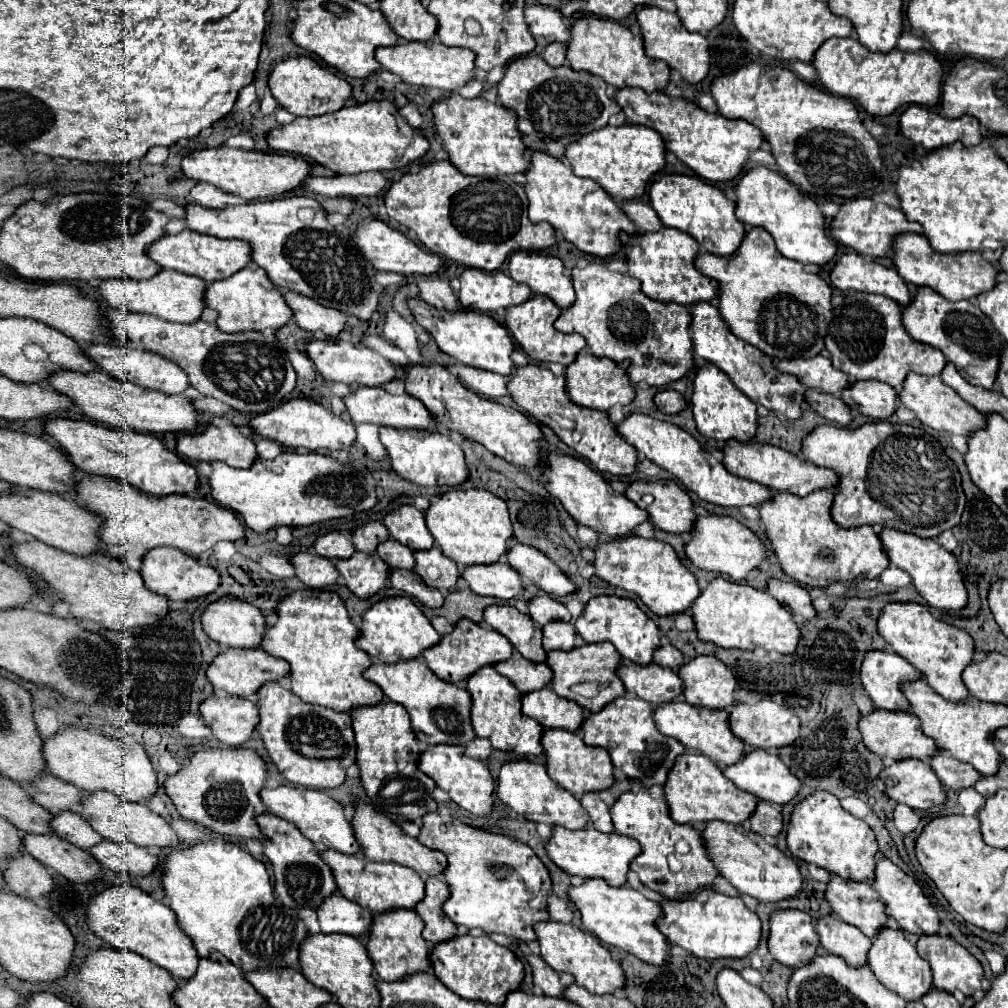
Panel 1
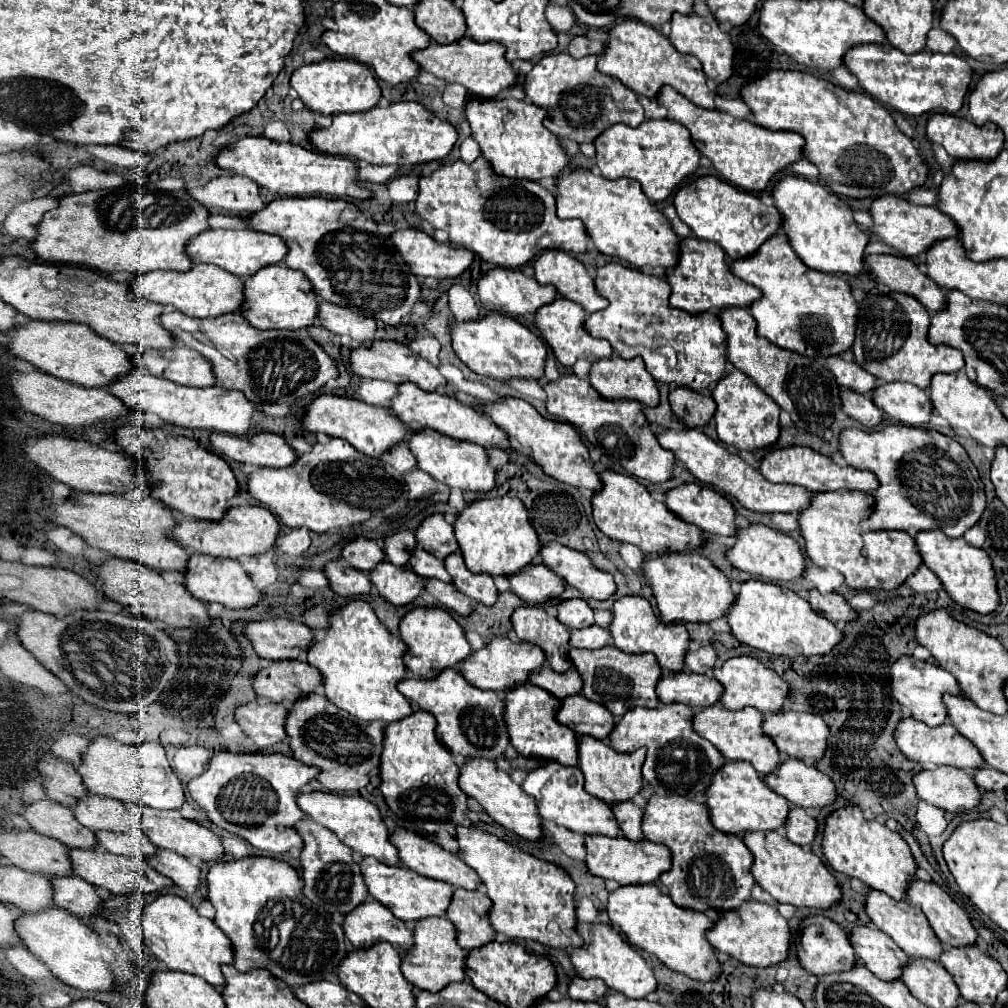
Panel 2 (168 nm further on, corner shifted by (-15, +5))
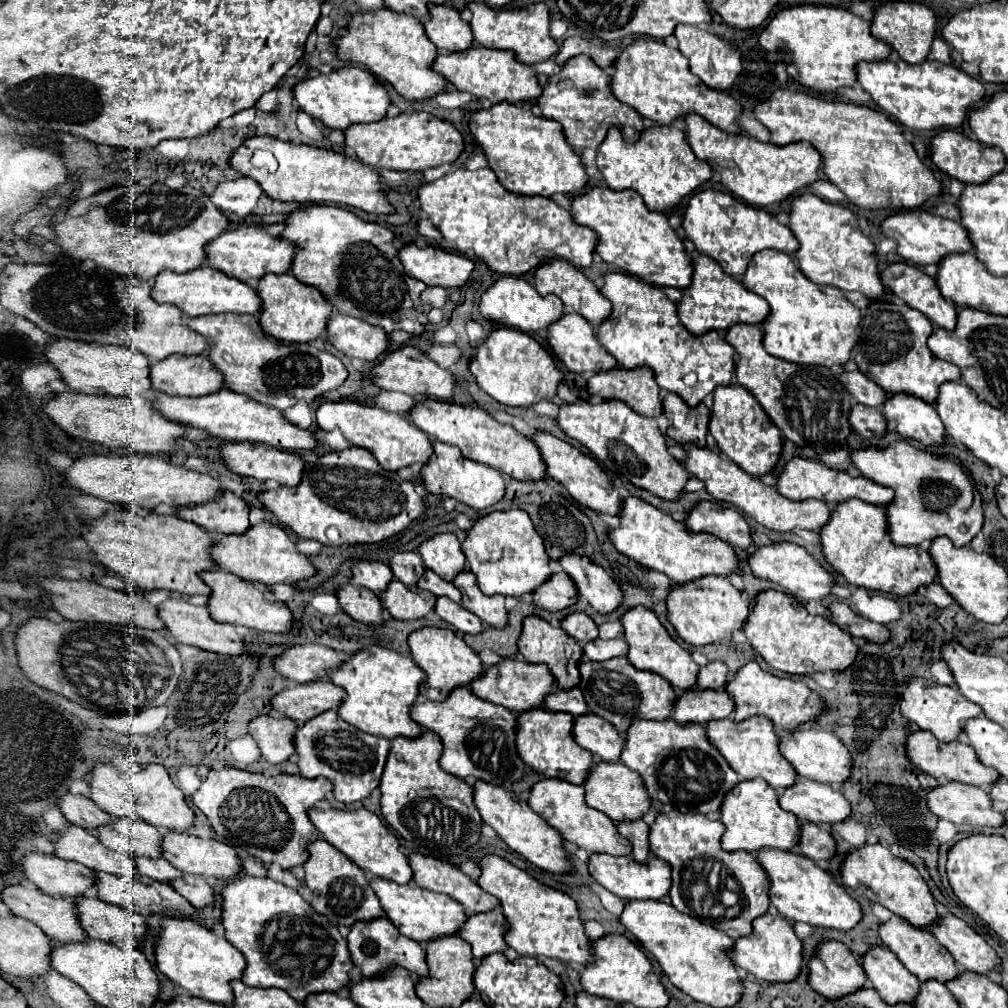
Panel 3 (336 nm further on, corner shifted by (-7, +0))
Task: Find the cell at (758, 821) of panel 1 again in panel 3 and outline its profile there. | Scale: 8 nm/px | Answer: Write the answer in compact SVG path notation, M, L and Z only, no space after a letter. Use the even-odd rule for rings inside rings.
M803 824L799 834L799 848L801 854L819 862L819 860L831 860L837 854L837 842L831 836L829 830L817 826L817 824Z

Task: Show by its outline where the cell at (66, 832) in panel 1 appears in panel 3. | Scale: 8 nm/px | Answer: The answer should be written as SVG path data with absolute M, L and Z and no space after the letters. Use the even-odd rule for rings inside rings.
M135 858L137 866L139 866L139 872L151 880L157 880L157 882L165 882L165 884L171 884L173 880L177 880L181 876L181 872L177 868L173 868L165 858L159 858L159 860L149 860L149 858Z

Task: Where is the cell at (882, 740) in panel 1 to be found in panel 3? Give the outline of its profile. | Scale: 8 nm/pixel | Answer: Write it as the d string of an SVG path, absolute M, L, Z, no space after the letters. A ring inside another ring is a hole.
M923 730L911 732L907 738L907 756L911 762L917 762L917 766L923 772L937 778L941 784L961 782L979 788L989 788L999 780L999 772L995 772L995 768L989 768L977 760L977 752L971 748L967 738L955 742L939 742L935 740L935 736L931 736L931 732L923 732Z

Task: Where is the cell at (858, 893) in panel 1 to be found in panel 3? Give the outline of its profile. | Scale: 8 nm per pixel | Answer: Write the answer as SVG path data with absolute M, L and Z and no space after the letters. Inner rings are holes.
M893 916L887 924L881 924L879 926L879 936L881 940L895 952L895 956L903 962L903 966L915 974L919 978L919 982L927 982L927 980L937 980L941 984L949 982L949 980L955 980L961 970L957 968L955 964L955 958L947 952L947 948L943 948L935 936L927 930L921 930L921 928L915 928L911 926L909 922L903 922L899 916Z

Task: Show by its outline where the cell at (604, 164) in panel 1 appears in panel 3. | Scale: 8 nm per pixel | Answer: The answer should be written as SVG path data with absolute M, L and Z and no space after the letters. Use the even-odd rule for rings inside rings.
M677 124L643 130L635 144L625 142L621 132L611 128L605 142L599 146L597 166L611 190L635 190L645 200L647 208L655 212L675 210L713 176L713 168L693 154L685 138L685 130Z

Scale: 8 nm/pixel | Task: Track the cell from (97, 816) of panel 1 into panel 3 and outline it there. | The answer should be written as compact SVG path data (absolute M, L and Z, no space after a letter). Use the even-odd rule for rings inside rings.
M167 832L163 836L163 858L167 858L167 862L171 862L175 868L179 868L185 874L209 876L217 880L231 880L241 872L241 862L239 862L235 848L219 840L203 840L191 834Z

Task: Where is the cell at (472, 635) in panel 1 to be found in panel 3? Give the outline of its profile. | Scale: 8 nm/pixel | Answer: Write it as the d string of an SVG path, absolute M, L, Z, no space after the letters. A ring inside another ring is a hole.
M505 658L501 664L487 668L483 676L479 676L477 680L471 682L471 690L479 698L483 698L491 704L499 704L515 714L543 708L543 702L553 692L553 686L555 686L555 678L551 676L547 666L529 664L525 660L511 660L511 658Z

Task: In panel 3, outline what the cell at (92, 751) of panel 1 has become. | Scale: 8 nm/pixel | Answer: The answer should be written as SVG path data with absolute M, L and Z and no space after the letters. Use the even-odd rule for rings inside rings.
M95 764L91 776L91 800L111 816L117 818L139 818L155 828L187 832L193 826L195 812L187 804L185 794L173 784L167 770L159 764L143 766L139 772L121 772L111 764Z

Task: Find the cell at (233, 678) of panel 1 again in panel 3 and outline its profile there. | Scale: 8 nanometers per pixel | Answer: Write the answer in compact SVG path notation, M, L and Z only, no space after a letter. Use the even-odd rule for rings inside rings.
M309 682L285 688L281 694L273 696L273 710L291 720L307 722L319 716L319 712L337 710L343 702L343 696L343 688L331 682Z

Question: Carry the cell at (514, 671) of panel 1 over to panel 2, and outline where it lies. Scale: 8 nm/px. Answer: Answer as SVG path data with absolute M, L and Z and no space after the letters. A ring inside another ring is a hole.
M543 667L543 671L535 671L529 679L533 685L549 691L557 699L563 699L567 695L575 695L581 691L581 677L579 673L571 667L565 673L557 673L551 667Z

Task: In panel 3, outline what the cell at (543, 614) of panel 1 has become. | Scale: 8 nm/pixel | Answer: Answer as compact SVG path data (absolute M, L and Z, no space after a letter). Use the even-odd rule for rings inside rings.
M575 612L575 614L569 614L563 622L561 622L561 628L573 636L577 642L581 644L587 644L591 640L595 640L599 636L599 630L597 630L597 624L587 616L587 614L581 614L581 612Z

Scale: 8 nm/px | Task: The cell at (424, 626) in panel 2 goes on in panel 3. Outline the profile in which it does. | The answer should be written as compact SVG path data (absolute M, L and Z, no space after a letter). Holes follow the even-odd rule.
M443 628L417 630L409 636L409 646L411 646L411 656L417 662L417 666L427 672L427 680L421 686L421 696L433 702L445 700L457 686L469 686L485 670L477 652L471 650L465 644L465 640L451 630L443 630Z

